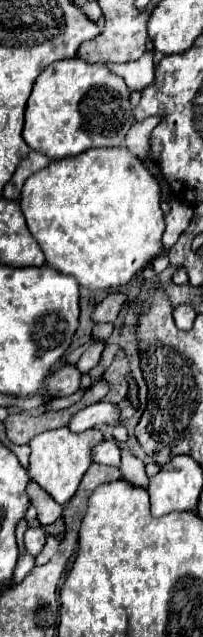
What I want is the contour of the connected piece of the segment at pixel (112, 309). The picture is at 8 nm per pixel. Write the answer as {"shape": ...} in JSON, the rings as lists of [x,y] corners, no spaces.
{"shape":[[[123,292],[109,294],[109,296],[95,308],[93,320],[95,320],[95,322],[115,322],[125,302],[127,302],[127,294],[123,294]]]}

